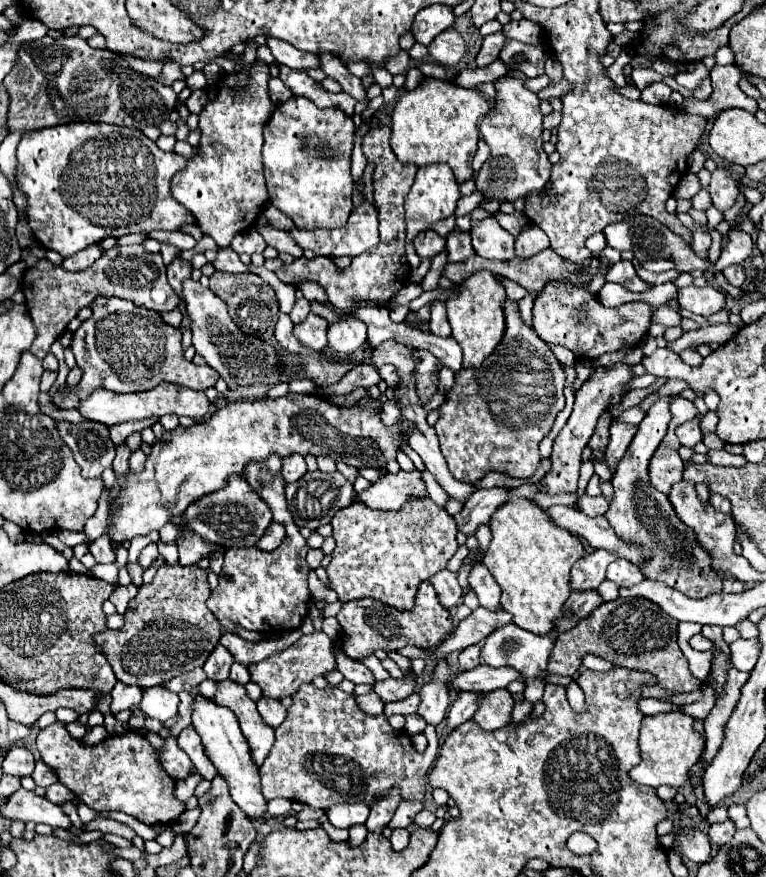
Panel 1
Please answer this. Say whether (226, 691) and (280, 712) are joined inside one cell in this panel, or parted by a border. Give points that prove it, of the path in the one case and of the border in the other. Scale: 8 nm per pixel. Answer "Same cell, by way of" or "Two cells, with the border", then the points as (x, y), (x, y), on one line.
Two cells, with the border (256, 702), (259, 714), (261, 714), (263, 720), (269, 726), (271, 726), (271, 728), (276, 729)

